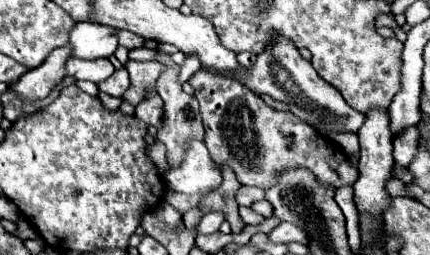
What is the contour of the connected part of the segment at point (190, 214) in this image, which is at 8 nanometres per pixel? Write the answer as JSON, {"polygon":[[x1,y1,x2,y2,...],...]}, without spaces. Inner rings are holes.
{"polygon":[[198,208,187,211,187,213,183,215,183,222,185,227,197,232,197,227,199,224,199,219,201,219,201,215,203,215,203,213,199,213]]}

